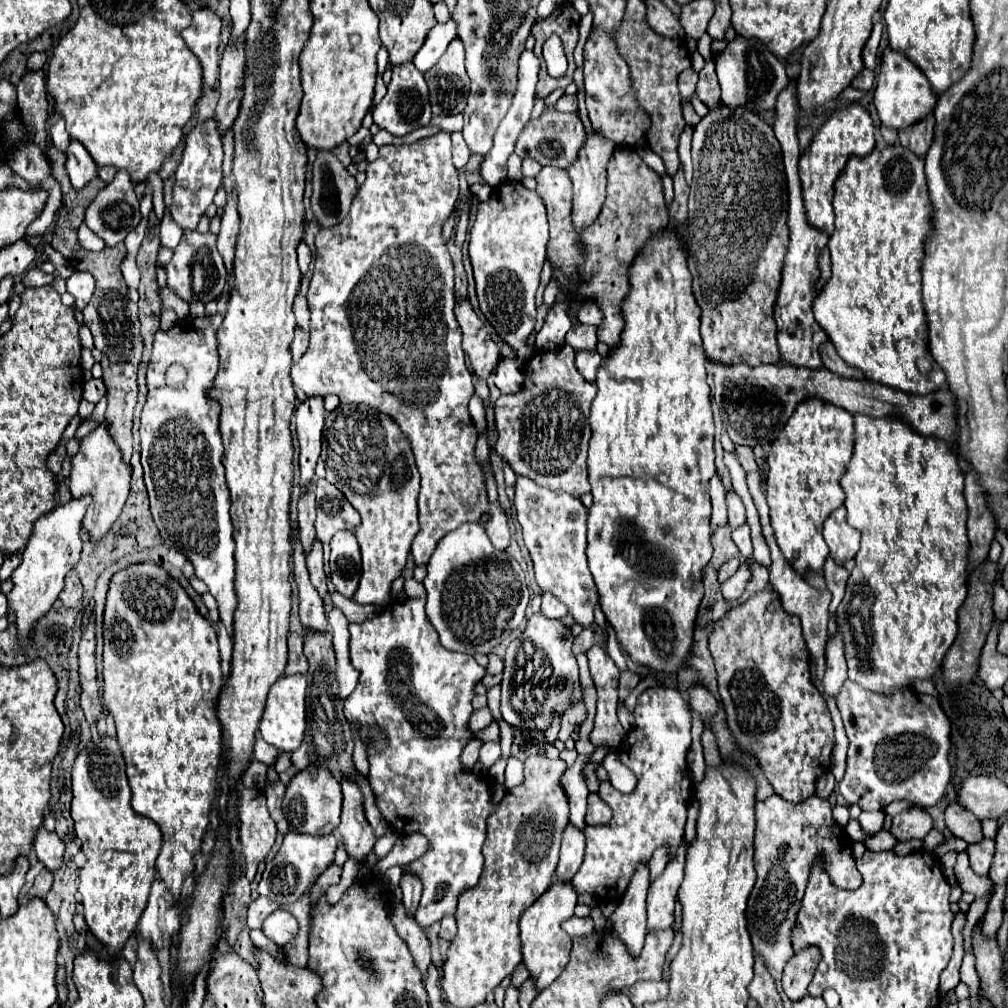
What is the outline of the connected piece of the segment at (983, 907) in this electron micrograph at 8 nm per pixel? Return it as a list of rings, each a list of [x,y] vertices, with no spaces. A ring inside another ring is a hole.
[[[975,900],[972,902],[969,907],[969,911],[967,912],[967,922],[965,924],[965,928],[963,928],[963,950],[965,952],[969,952],[969,948],[971,948],[971,931],[975,923],[979,918],[983,917],[987,912],[987,902],[983,900]]]

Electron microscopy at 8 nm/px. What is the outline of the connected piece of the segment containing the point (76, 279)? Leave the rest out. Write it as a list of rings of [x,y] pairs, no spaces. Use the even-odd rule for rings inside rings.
[[[73,272],[67,278],[67,292],[75,298],[75,304],[79,310],[83,310],[95,290],[95,278],[89,272]]]

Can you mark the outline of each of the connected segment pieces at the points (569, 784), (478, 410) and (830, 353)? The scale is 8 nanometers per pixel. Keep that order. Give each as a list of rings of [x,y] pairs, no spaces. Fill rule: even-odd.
[[[578,755],[575,763],[561,778],[561,784],[569,796],[569,810],[571,810],[571,822],[573,826],[577,826],[579,830],[585,830],[587,822],[585,822],[585,810],[587,810],[587,784],[581,778],[581,770],[583,766],[590,762],[591,756]]]
[[[473,396],[473,398],[469,400],[469,414],[471,414],[471,418],[473,418],[473,424],[477,426],[477,432],[481,434],[481,432],[483,432],[483,428],[487,426],[487,422],[485,422],[483,402],[481,402],[481,398],[479,398],[479,396]]]
[[[831,342],[821,344],[819,350],[821,350],[821,360],[823,360],[825,368],[831,370],[833,374],[837,374],[837,376],[841,376],[841,378],[863,378],[863,372],[861,372],[861,370],[857,370],[857,368],[853,368],[853,366],[847,366],[847,364],[841,360],[841,356],[835,352],[835,348],[833,348]]]

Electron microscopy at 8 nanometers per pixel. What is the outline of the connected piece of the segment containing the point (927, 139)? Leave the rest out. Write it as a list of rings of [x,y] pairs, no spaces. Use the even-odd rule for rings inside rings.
[[[929,114],[923,122],[917,122],[915,126],[901,130],[899,142],[901,146],[909,148],[913,154],[919,154],[919,158],[925,158],[933,140],[933,128],[935,128],[935,118],[933,114]]]

